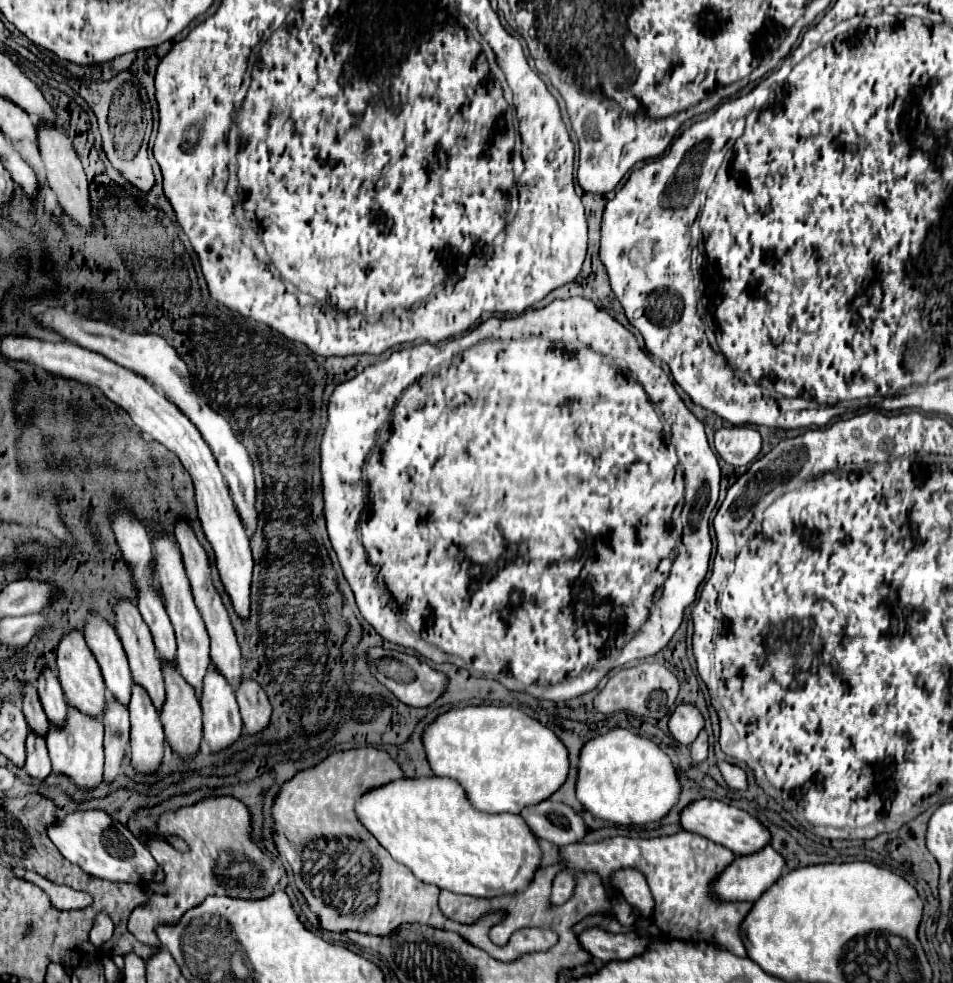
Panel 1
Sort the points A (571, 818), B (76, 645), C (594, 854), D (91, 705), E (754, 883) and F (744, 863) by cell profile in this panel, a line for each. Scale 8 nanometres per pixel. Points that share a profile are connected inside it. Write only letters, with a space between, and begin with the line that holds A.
A
B D
C
E F

